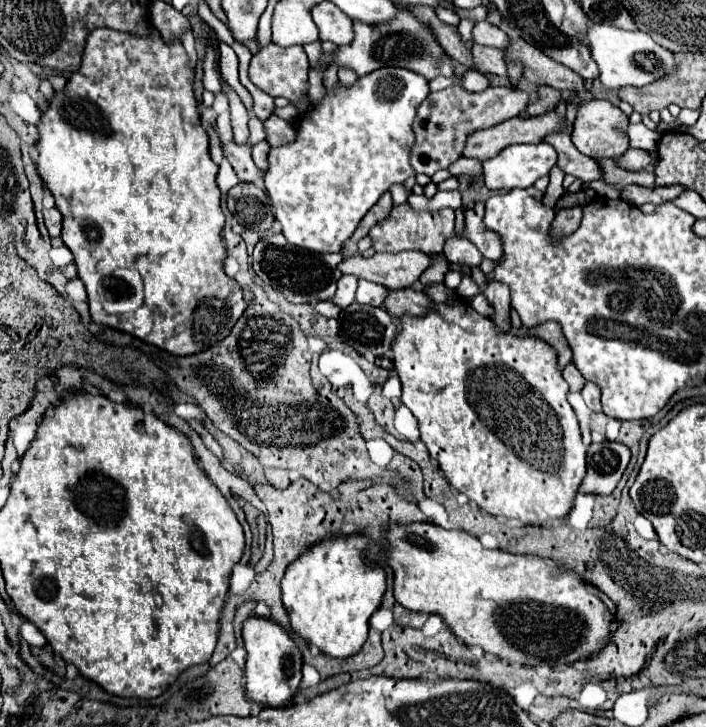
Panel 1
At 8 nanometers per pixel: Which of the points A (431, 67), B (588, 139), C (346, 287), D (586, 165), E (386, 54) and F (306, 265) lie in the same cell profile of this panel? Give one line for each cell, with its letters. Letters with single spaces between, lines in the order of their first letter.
A E
B
C
D
F

